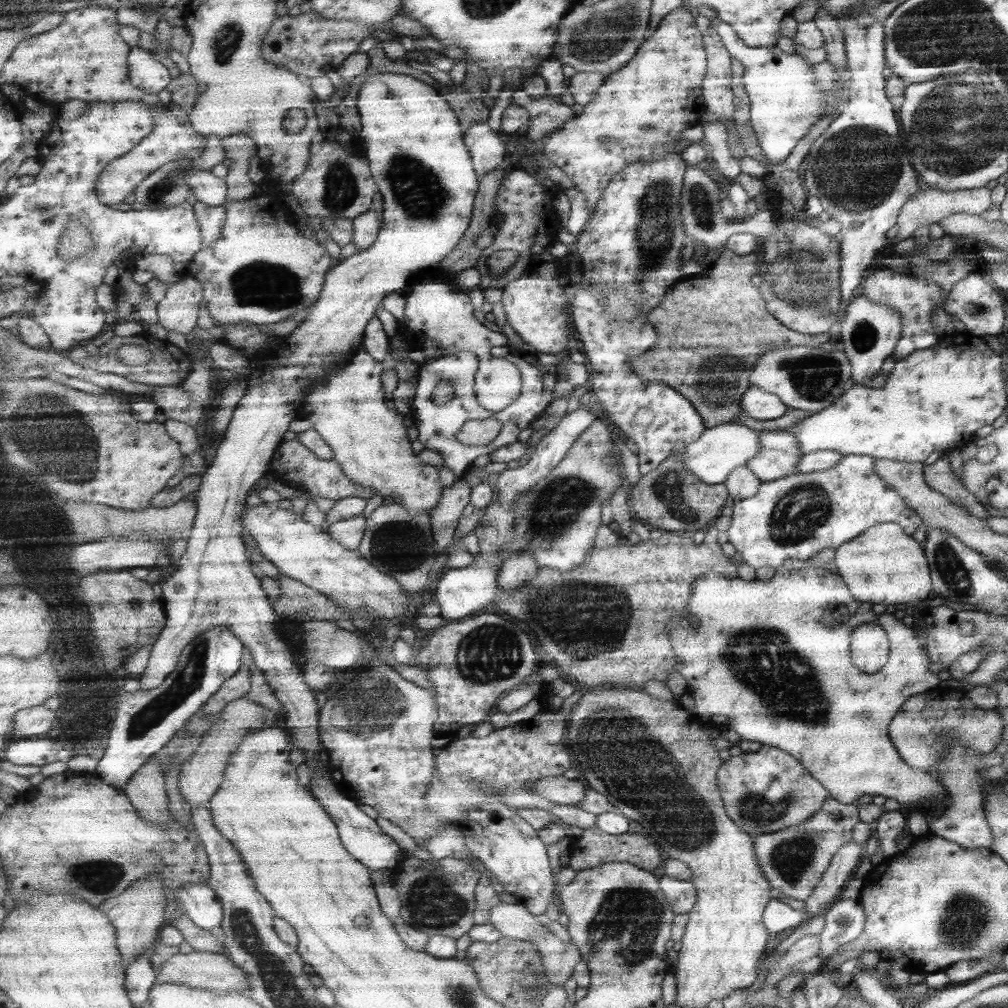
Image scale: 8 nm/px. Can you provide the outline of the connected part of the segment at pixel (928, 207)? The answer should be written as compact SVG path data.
M997 184L993 190L987 190L987 188L977 188L977 190L969 190L969 192L941 192L941 190L933 190L933 188L927 188L927 186L921 186L919 192L907 200L901 208L901 214L897 216L897 222L895 226L899 226L895 238L889 242L889 244L897 244L905 238L913 238L913 232L919 224L941 224L945 218L953 216L953 214L971 214L971 216L981 216L983 212L987 212L987 208L991 206L1001 206L1005 198L1005 188L1001 184Z

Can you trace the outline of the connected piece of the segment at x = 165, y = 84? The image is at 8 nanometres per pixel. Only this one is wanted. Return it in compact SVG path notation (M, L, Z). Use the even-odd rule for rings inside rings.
M139 46L129 54L129 78L133 84L149 94L159 94L169 88L173 82L173 74L167 64L157 60L153 52L147 52Z

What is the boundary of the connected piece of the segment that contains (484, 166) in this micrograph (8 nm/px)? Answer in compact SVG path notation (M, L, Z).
M475 124L467 130L465 140L473 152L473 166L479 178L485 178L489 172L497 170L503 164L507 146L501 138L501 132L491 130L487 124Z

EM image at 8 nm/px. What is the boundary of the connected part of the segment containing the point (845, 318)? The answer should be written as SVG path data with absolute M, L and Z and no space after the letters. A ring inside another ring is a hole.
M855 294L855 298L843 308L843 316L839 320L839 336L837 342L843 344L843 352L851 364L851 376L853 386L867 388L867 380L871 380L877 372L881 372L881 364L885 358L889 358L901 340L903 332L903 318L889 306L875 304L867 300L865 296Z

